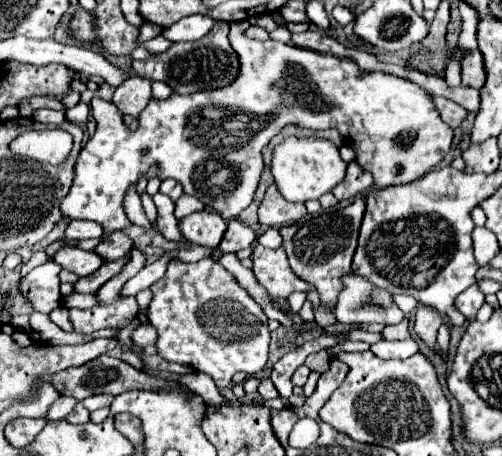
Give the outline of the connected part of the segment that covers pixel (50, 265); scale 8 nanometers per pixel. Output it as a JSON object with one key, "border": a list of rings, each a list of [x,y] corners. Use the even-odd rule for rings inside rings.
{"border":[[[47,261],[45,265],[35,267],[19,279],[17,289],[35,311],[49,315],[53,309],[59,307],[59,271],[61,267],[57,267],[57,263]]]}

